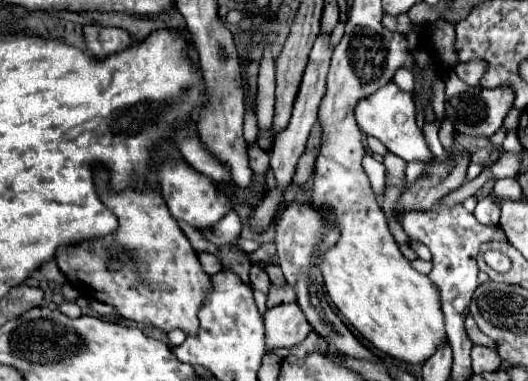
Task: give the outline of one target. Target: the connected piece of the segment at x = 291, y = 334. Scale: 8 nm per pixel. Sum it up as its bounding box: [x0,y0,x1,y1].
[263,302,313,350]

